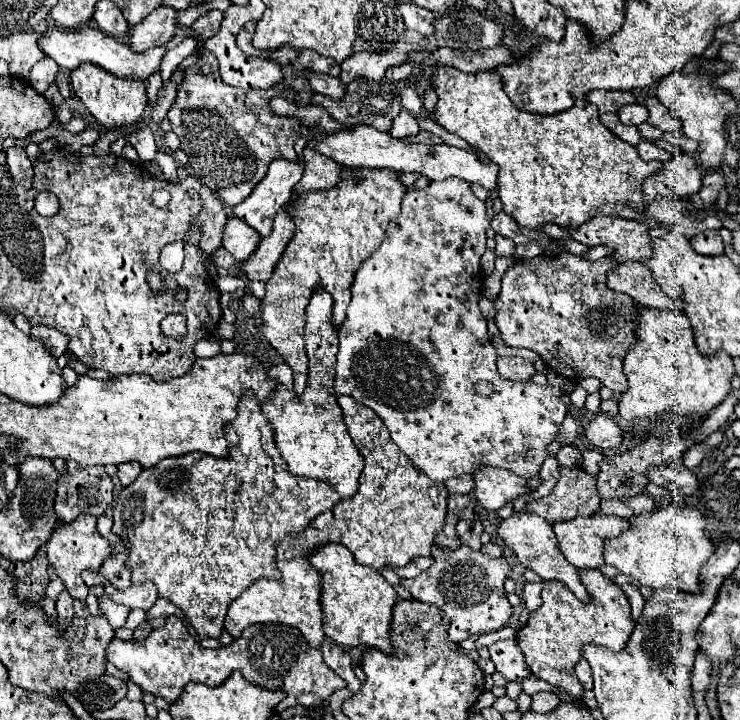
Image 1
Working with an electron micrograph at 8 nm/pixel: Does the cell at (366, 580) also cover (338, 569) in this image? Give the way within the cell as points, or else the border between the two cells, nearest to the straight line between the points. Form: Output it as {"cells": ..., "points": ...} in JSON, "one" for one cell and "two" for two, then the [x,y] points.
{"cells":"one","points":[[358,586]]}

